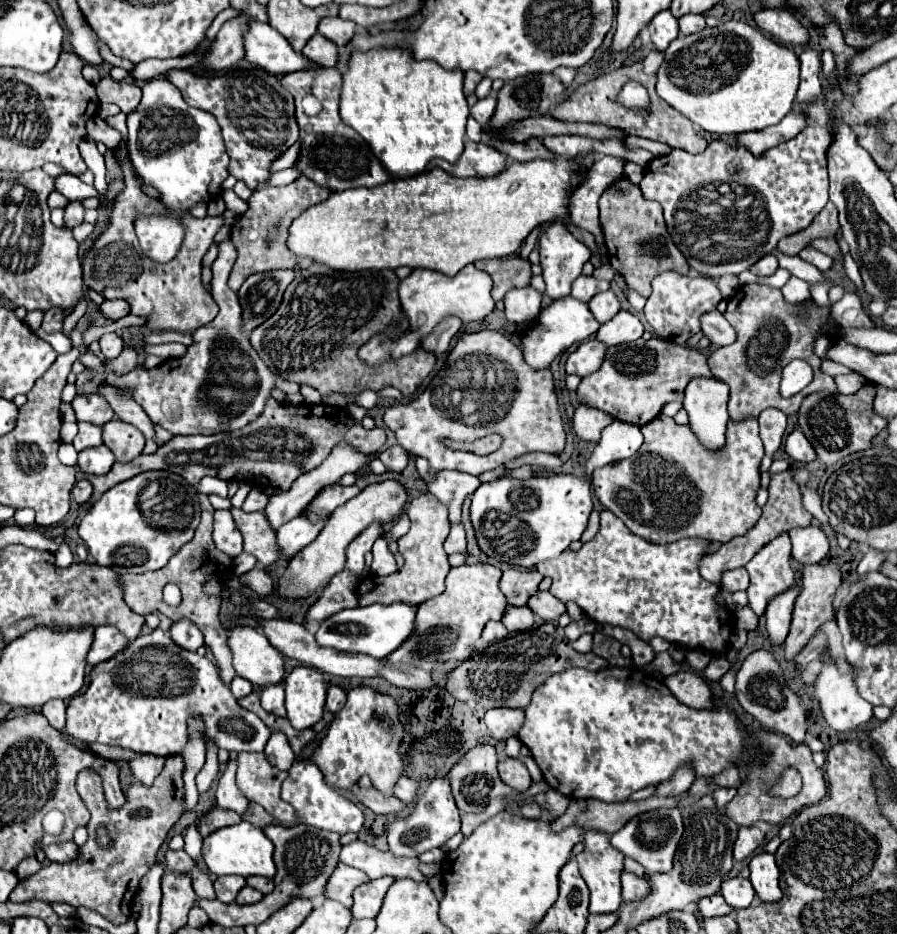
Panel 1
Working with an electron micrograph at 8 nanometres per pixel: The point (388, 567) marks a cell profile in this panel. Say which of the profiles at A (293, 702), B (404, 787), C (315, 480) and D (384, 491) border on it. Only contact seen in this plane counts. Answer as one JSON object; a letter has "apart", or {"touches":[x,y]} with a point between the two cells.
{"A":"apart","B":"apart","C":"apart","D":"apart"}

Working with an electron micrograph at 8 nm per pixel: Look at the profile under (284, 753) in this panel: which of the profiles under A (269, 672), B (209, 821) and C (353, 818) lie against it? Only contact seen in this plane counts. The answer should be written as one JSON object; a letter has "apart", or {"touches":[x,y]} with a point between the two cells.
{"A":"apart","B":"apart","C":{"touches":[291,765]}}

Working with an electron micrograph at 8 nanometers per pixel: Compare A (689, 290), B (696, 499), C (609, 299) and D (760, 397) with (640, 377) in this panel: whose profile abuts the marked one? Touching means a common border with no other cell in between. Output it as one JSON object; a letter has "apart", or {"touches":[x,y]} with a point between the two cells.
{"A":{"touches":[669,340]},"B":{"touches":[651,420]},"C":"apart","D":{"touches":[709,368]}}

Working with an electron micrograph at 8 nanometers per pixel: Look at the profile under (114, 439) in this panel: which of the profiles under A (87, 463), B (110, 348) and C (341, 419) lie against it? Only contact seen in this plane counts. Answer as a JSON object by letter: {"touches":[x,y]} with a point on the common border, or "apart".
{"A":{"touches":[111,451]},"B":"apart","C":{"touches":[130,460]}}

